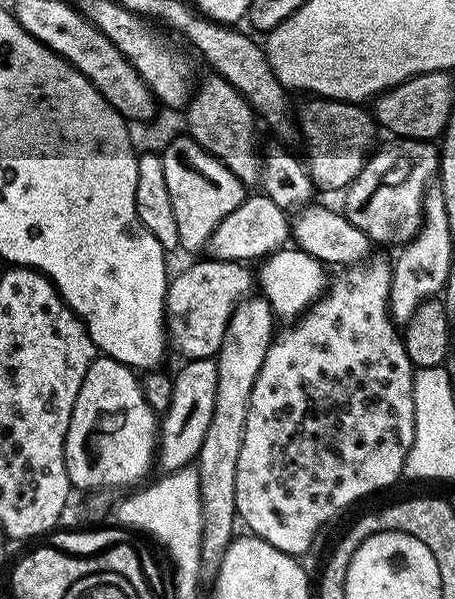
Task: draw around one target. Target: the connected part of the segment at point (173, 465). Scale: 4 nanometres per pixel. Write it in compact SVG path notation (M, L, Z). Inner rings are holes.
M213 358L192 359L183 362L182 372L174 375L172 389L172 405L164 412L160 419L160 430L156 444L156 463L162 466L163 472L178 471L181 467L191 466L200 453L200 445L204 445L204 436L208 434L208 425L212 425L212 405L216 405L216 373L217 362Z

